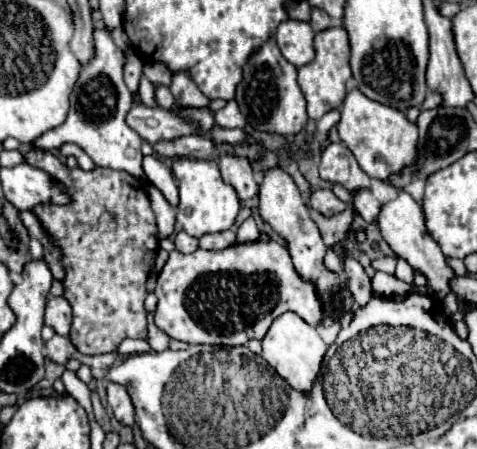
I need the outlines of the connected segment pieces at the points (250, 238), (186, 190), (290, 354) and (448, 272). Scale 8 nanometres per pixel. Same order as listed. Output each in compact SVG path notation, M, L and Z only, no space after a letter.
M250 216L248 220L242 222L242 226L236 230L236 242L244 244L244 242L256 242L260 238L260 230L254 222L254 218Z
M178 158L172 164L174 178L180 190L180 204L176 208L178 226L194 238L202 238L206 234L218 234L230 230L240 214L240 198L230 184L224 184L220 178L220 170L212 160L194 160L194 158Z
M284 312L280 318L276 318L262 340L262 358L278 372L280 378L284 378L294 390L304 394L310 394L326 350L328 346L322 342L318 330L292 312Z
M400 192L400 196L396 200L390 200L390 202L382 204L378 228L380 228L380 234L384 236L384 240L388 242L388 246L394 250L394 254L398 258L404 258L412 266L414 272L420 272L426 278L432 296L446 298L452 292L450 280L454 278L454 270L448 266L446 256L442 254L440 246L428 234L426 220L424 220L424 212L414 202L414 198L410 194Z

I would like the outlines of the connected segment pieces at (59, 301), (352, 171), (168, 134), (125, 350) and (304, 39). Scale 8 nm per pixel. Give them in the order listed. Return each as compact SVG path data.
M50 298L46 304L46 316L44 322L54 328L56 334L68 336L72 326L72 308L66 298Z
M330 144L322 152L320 160L320 178L332 184L344 186L352 196L358 190L370 188L370 178L364 174L354 158L354 154L342 144Z
M144 104L132 106L126 116L126 124L150 144L158 140L172 140L184 134L194 134L192 124L182 120L174 112L168 112L164 108L146 108Z
M124 340L118 346L118 354L122 356L132 356L132 354L142 354L142 352L150 352L150 346L146 340Z
M288 20L282 22L276 30L276 44L282 56L296 68L302 68L314 60L312 40L314 40L314 32L306 22Z

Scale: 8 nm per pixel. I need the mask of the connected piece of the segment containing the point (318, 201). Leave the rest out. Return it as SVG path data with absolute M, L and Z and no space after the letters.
M316 190L312 192L310 196L310 208L324 214L324 216L332 216L332 214L338 214L346 208L344 202L340 202L332 190Z

